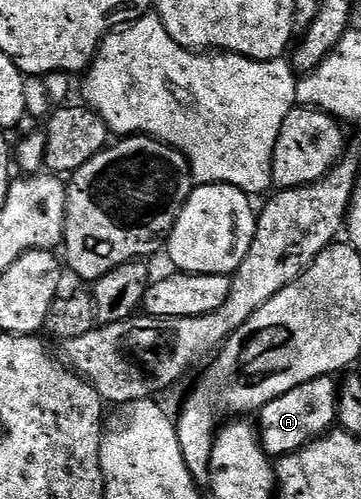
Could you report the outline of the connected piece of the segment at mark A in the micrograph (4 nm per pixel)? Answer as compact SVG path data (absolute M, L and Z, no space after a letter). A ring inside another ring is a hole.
M332 375L321 376L280 394L262 406L259 411L259 439L265 455L270 458L289 456L305 447L310 440L317 440L330 431L337 424L338 387L338 381Z

